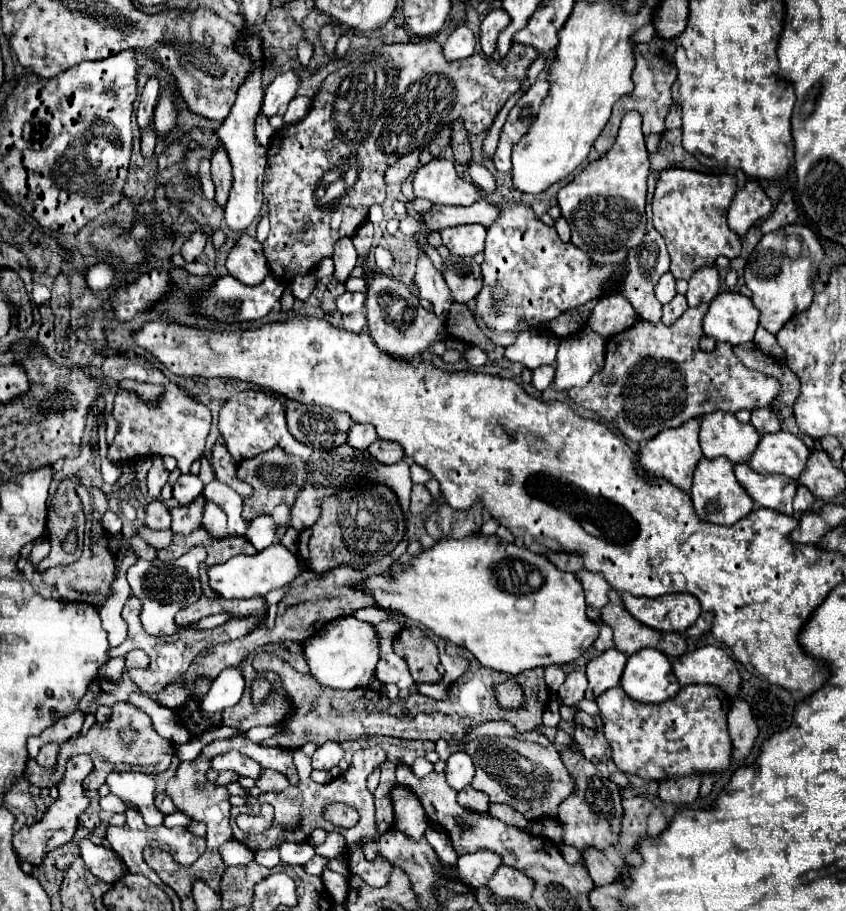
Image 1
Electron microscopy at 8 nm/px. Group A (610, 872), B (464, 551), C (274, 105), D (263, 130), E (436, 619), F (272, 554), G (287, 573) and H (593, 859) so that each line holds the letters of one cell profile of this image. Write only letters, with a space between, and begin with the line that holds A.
A H
B E
C
D
F G

